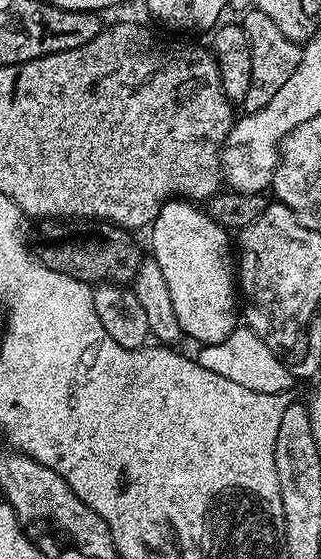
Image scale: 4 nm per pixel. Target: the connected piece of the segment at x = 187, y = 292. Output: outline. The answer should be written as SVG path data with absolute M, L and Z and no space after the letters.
M174 198L165 201L160 208L149 234L152 246L150 254L165 275L181 333L201 345L224 340L238 326L234 258L230 256L227 229L195 203Z

